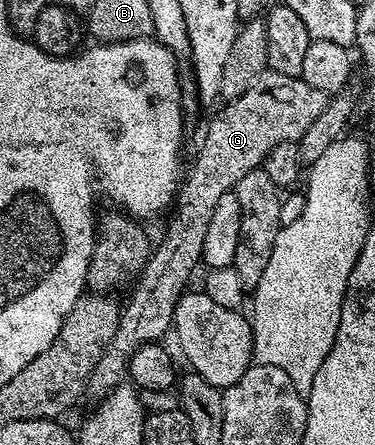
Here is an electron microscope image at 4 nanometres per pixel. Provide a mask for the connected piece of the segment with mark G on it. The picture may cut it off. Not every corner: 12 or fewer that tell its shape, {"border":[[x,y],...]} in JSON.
{"border":[[265,72],[210,120],[88,397],[170,333],[219,196],[330,95]]}

